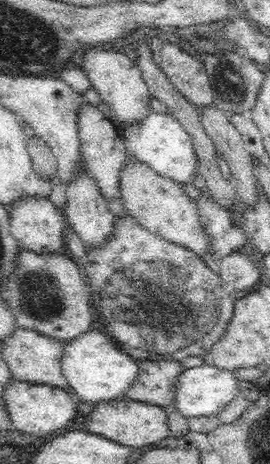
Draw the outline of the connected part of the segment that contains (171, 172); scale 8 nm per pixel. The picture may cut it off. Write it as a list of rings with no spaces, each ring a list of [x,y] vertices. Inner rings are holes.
[[[149,112],[145,120],[137,126],[118,128],[125,148],[133,152],[143,165],[149,165],[163,178],[170,178],[177,184],[194,184],[197,170],[197,153],[193,149],[193,139],[185,127],[171,114]]]

